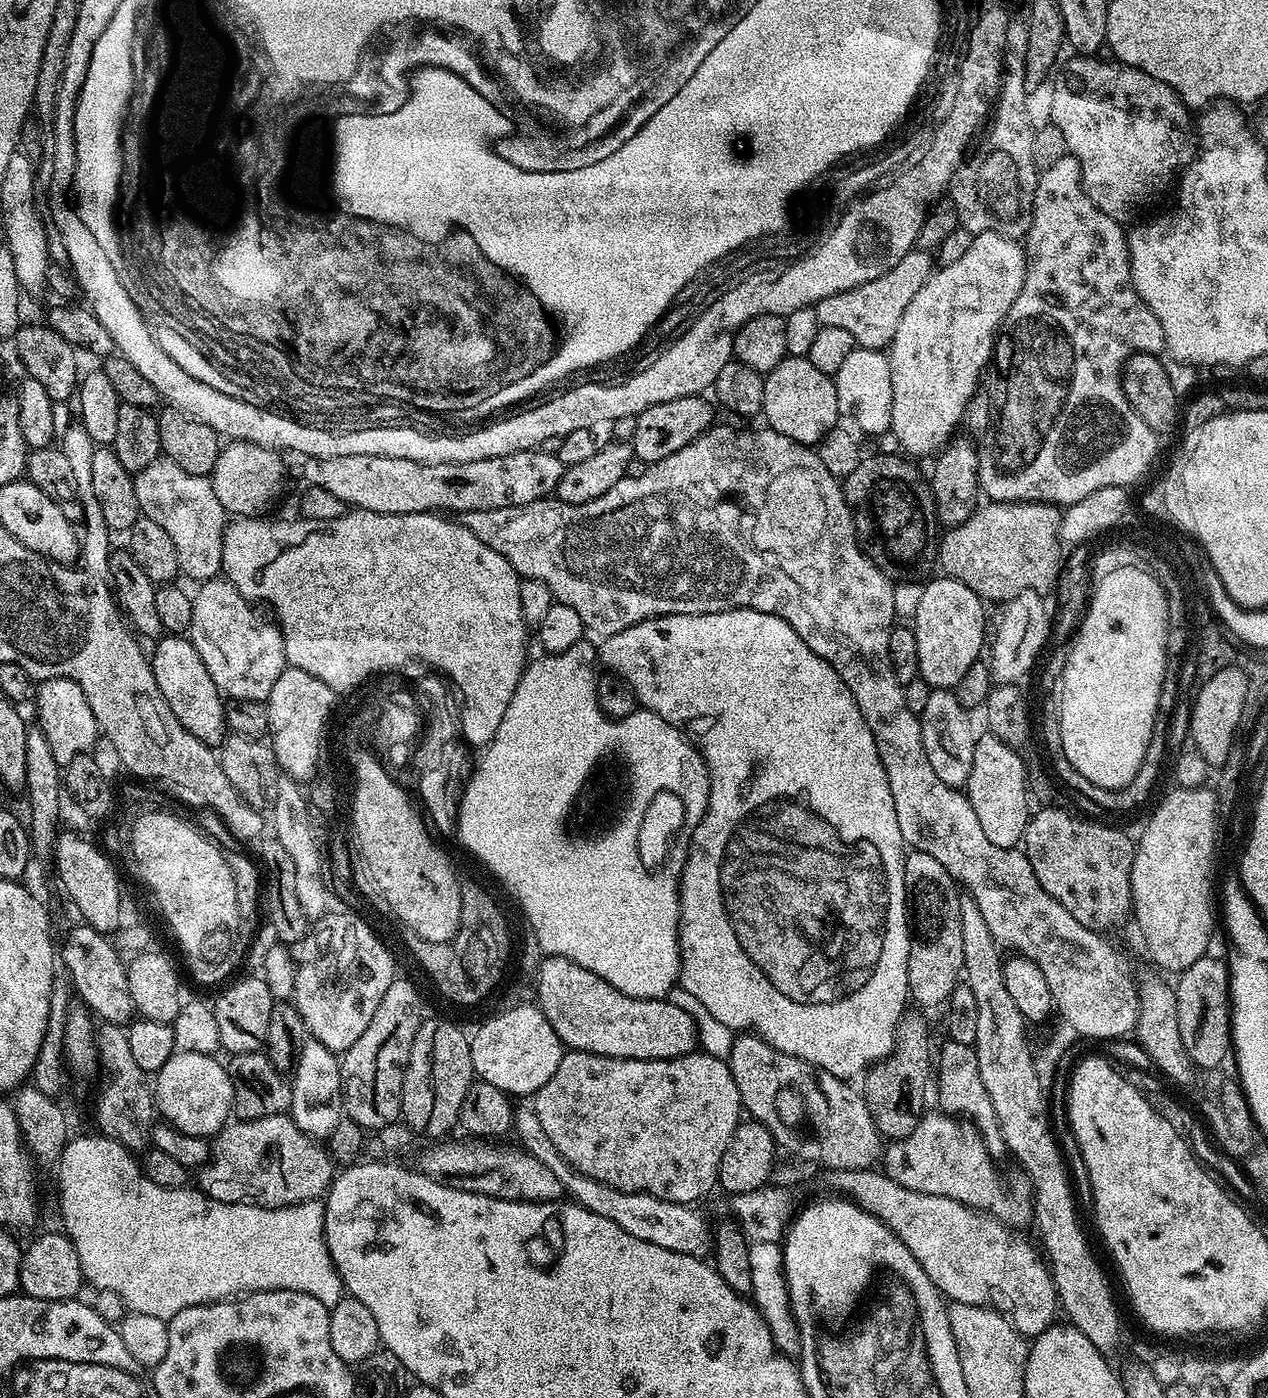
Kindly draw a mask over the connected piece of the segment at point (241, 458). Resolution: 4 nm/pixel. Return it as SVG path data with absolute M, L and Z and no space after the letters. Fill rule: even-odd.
M233 440L221 449L210 479L225 513L236 518L256 518L267 513L264 511L279 498L286 477L279 451L244 440Z

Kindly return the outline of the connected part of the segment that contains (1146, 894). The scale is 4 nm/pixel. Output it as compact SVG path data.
M1173 787L1173 792L1164 796L1164 801L1152 812L1148 825L1140 840L1135 841L1136 853L1130 874L1132 887L1132 910L1134 924L1144 935L1144 944L1152 955L1152 960L1168 972L1183 973L1184 969L1194 966L1198 958L1208 951L1212 940L1212 895L1214 888L1208 885L1208 855L1212 841L1212 801L1214 792L1211 787L1181 788Z

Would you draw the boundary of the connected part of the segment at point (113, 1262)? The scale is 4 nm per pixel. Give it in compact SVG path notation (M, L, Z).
M103 1134L96 1136L76 1136L69 1139L62 1150L56 1168L56 1180L60 1183L60 1216L64 1219L63 1231L76 1246L76 1253L84 1271L85 1281L96 1288L105 1288L116 1296L121 1296L133 1312L154 1314L154 1318L171 1320L174 1314L199 1304L215 1304L217 1300L239 1297L249 1292L265 1292L266 1290L298 1290L302 1294L310 1294L310 1298L318 1298L329 1309L334 1307L346 1295L344 1281L330 1256L330 1250L324 1237L324 1206L319 1199L307 1200L301 1204L291 1204L281 1208L260 1208L257 1204L227 1204L208 1196L195 1187L164 1188L154 1182L138 1163L137 1157L122 1147L117 1140Z

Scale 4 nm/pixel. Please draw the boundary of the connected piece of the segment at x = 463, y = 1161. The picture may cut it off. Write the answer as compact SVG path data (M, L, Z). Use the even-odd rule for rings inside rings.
M452 1139L437 1143L440 1145L436 1149L426 1149L420 1156L419 1171L435 1180L443 1180L453 1188L461 1188L474 1194L486 1194L499 1200L547 1204L559 1201L560 1195L565 1195L565 1188L554 1173L547 1166L542 1166L542 1162L538 1162L538 1158L534 1158L531 1152L515 1143L471 1144L468 1140Z

